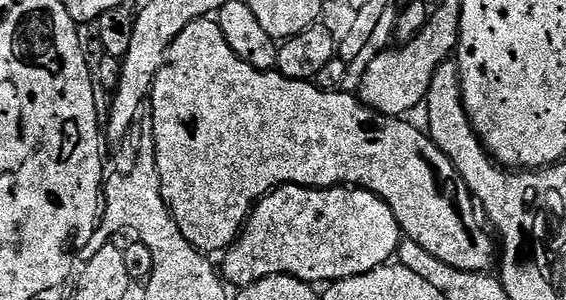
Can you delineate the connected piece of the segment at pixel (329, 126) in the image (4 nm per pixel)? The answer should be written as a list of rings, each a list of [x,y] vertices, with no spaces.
[[[203,18],[194,20],[170,43],[170,48],[166,52],[166,58],[162,68],[156,74],[154,89],[150,92],[148,101],[149,111],[154,111],[154,149],[156,150],[156,166],[160,174],[162,183],[162,196],[166,199],[166,204],[170,208],[172,218],[184,234],[184,238],[203,254],[210,252],[225,253],[238,238],[238,233],[246,225],[246,219],[250,216],[250,211],[262,197],[267,196],[276,188],[283,188],[285,184],[299,184],[305,188],[341,188],[343,186],[353,186],[355,188],[367,188],[370,192],[375,192],[384,203],[390,207],[392,214],[396,218],[402,235],[407,240],[418,243],[428,254],[438,258],[448,266],[455,267],[458,272],[484,272],[491,271],[490,263],[496,260],[496,244],[491,233],[482,229],[483,221],[480,219],[479,209],[476,201],[466,189],[466,183],[458,176],[458,172],[452,166],[452,162],[444,153],[434,145],[425,131],[413,128],[402,118],[392,116],[381,116],[379,112],[374,112],[362,103],[357,95],[344,92],[346,90],[326,91],[318,87],[314,82],[305,80],[290,80],[277,70],[261,72],[246,64],[228,46],[224,38],[222,29],[218,27],[218,21],[214,18]]]

